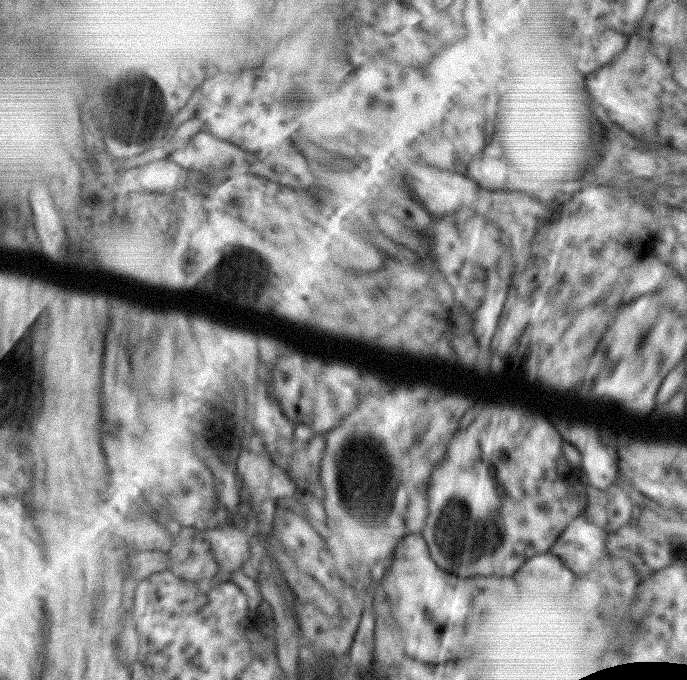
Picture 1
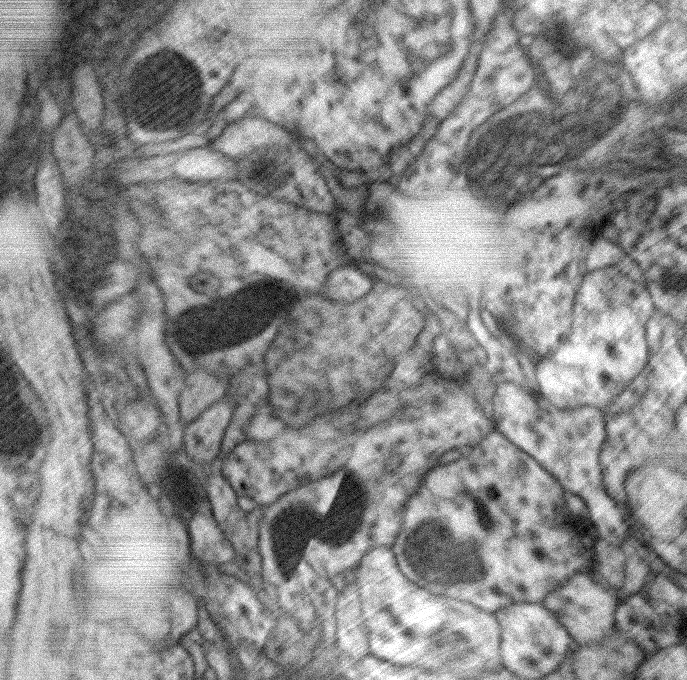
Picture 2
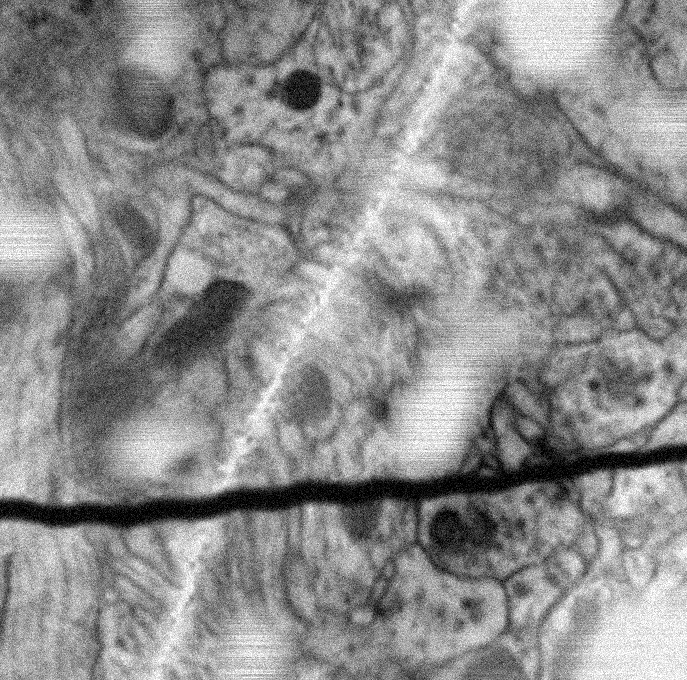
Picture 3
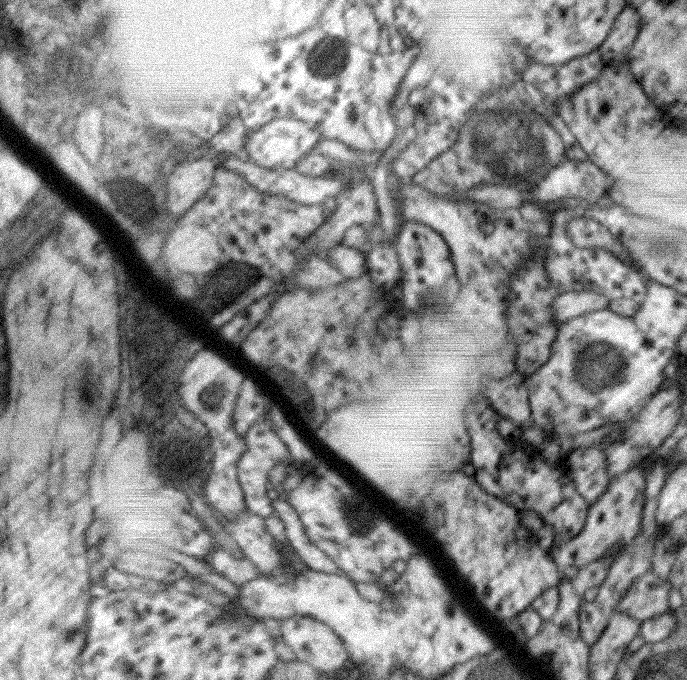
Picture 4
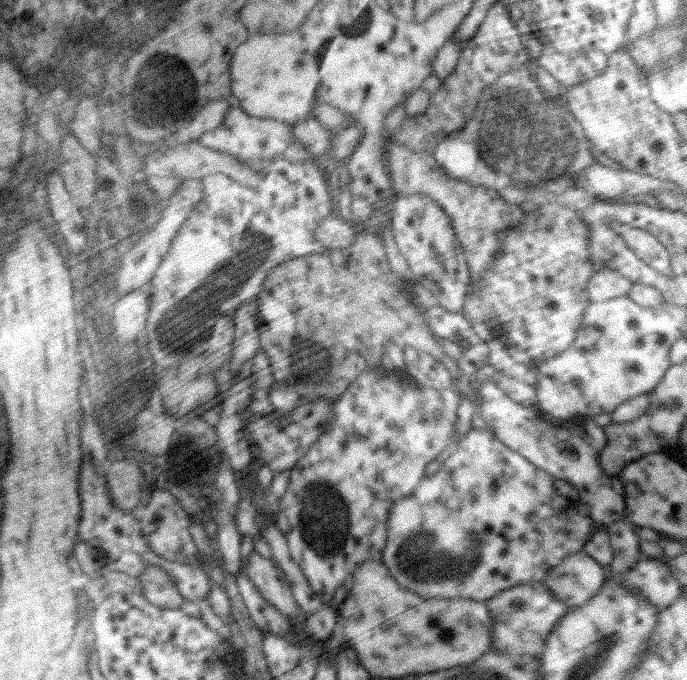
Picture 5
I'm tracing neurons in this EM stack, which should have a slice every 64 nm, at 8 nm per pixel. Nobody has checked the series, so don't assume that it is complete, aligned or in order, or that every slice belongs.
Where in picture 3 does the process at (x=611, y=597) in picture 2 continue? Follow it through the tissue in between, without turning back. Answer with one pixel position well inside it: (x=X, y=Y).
(x=568, y=566)

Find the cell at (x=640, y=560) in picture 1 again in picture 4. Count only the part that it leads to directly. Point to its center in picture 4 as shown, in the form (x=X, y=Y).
(x=595, y=617)

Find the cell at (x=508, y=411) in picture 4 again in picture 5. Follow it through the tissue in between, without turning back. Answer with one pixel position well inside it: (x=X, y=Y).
(x=502, y=362)

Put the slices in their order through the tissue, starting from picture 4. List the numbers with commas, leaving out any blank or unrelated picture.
4, 3, 5, 1, 2

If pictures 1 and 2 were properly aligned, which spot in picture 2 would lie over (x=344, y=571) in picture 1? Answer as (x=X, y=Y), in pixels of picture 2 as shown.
(x=305, y=589)

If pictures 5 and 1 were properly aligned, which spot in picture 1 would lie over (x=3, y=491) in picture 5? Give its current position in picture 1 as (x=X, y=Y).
(x=24, y=448)

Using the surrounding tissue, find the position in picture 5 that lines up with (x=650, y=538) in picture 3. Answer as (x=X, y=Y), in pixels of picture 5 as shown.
(x=671, y=547)

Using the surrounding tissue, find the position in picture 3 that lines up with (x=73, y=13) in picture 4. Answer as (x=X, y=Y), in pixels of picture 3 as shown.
(x=31, y=32)

